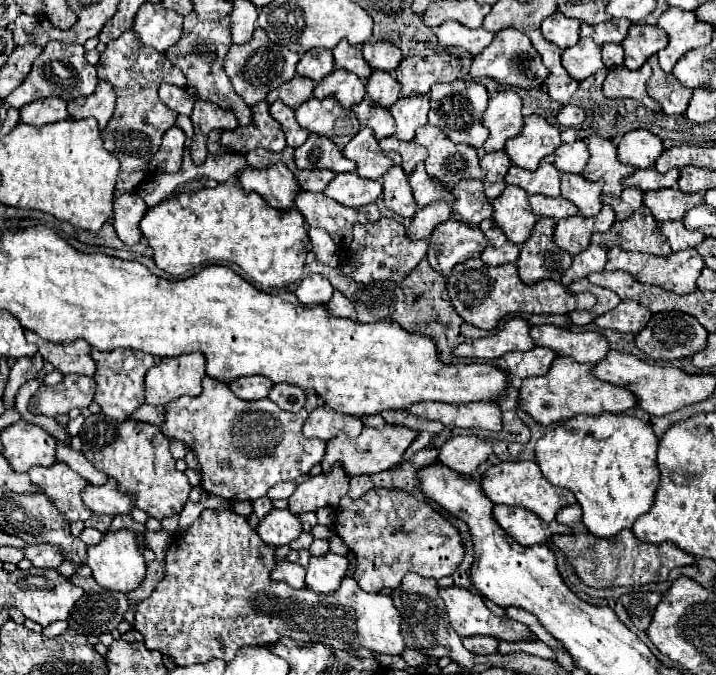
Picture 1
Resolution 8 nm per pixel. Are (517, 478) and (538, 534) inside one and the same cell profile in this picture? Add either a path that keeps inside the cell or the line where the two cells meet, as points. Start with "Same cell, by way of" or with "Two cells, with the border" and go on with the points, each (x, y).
Two cells, with the border (495, 504), (527, 509), (540, 517), (542, 521), (549, 523)

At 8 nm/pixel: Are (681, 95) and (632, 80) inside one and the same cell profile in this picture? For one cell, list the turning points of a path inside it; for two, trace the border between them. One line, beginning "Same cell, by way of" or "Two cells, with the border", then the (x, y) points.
Two cells, with the border (647, 62), (650, 64), (650, 67), (652, 68), (652, 74), (651, 77), (648, 79), (646, 89), (648, 95), (660, 104), (661, 110)

